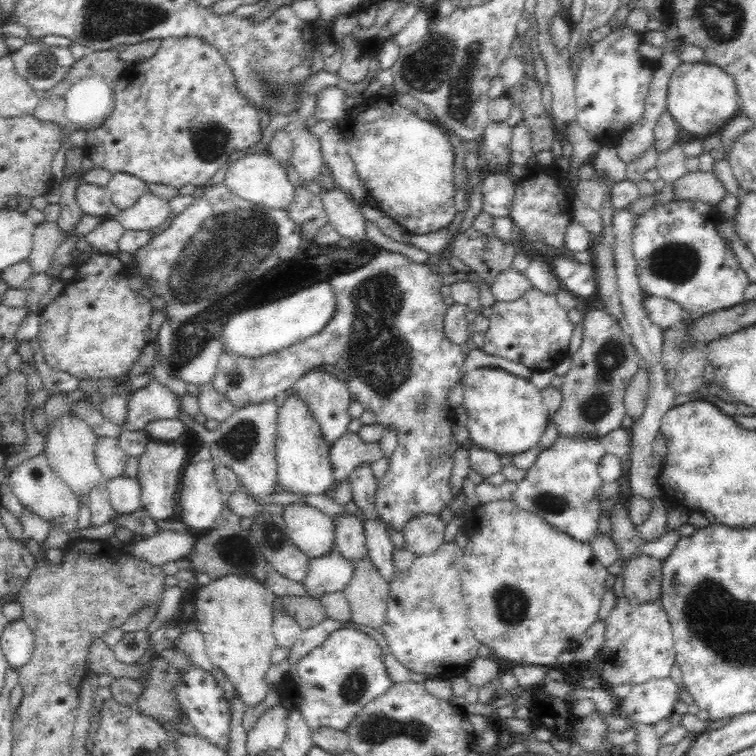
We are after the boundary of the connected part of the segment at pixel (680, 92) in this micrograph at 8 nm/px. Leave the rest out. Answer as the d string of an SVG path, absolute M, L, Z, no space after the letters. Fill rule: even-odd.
M682 61L672 73L667 88L667 110L680 128L697 137L716 135L739 112L734 79L719 66L706 61Z

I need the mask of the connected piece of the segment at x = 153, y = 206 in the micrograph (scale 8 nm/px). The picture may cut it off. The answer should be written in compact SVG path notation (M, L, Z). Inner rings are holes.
M153 193L143 194L130 208L121 210L114 218L124 230L152 230L170 214L169 200Z

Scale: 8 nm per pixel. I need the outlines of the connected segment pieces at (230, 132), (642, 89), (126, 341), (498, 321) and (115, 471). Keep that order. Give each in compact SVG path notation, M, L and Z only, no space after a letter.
M186 35L180 38L163 38L154 55L142 63L129 65L127 72L116 81L112 89L113 109L107 118L97 127L87 130L84 146L86 155L91 158L94 167L108 170L111 174L125 172L141 178L147 184L167 184L178 189L188 183L192 183L200 188L200 186L204 186L204 184L220 170L222 164L230 158L231 154L256 145L262 138L259 123L260 110L256 109L256 105L254 105L252 101L248 101L244 95L240 94L240 89L238 89L238 85L236 85L236 77L234 77L230 65L226 65L226 61L224 61L224 57L222 57L220 51L218 51L214 45L204 41L204 39L200 37Z
M623 25L612 28L610 34L602 40L587 44L581 52L580 64L574 79L576 120L593 136L620 135L641 119L656 66L656 62L639 55L638 48L642 41L642 33Z
M94 253L88 260L85 260L83 263L80 263L75 268L75 275L66 282L61 293L51 302L48 306L41 312L40 315L40 332L38 333L38 340L40 341L40 346L42 347L42 352L44 353L44 359L46 363L54 371L64 371L70 373L70 375L76 377L80 381L82 379L104 379L110 378L111 380L120 379L121 375L128 373L132 369L132 365L136 362L139 356L142 354L145 345L150 343L149 334L150 334L150 323L154 315L154 309L152 309L152 304L143 294L138 293L128 285L129 278L129 268L126 262L122 262L123 256L119 253Z
M529 286L529 289L515 301L498 302L491 306L489 329L484 334L485 354L522 363L534 370L553 369L569 356L570 337L574 332L567 311L556 301L556 294L544 293Z
M97 437L95 444L95 461L108 482L123 476L124 465L129 456L118 445L118 439L113 437Z

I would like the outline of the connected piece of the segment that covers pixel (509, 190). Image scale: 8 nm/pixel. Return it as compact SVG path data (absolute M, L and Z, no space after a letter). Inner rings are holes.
M492 172L480 186L483 194L481 210L493 217L509 216L515 197L515 184L506 173Z

